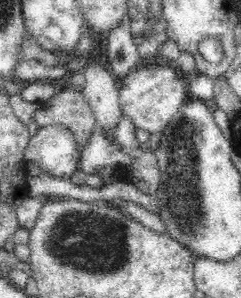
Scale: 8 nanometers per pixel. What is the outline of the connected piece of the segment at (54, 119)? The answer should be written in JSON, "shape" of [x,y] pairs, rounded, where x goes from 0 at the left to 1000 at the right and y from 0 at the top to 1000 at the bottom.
{"shape":[[[261,299],[203,336],[154,349],[158,362],[133,386],[133,399],[158,416],[154,430],[245,419],[290,436],[332,500],[369,477],[398,403],[336,302]]]}

